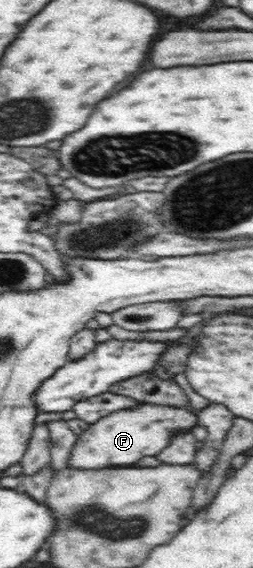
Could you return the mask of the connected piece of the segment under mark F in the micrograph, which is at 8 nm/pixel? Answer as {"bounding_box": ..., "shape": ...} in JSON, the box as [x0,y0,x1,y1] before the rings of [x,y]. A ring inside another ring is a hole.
{"bounding_box":[67,404,197,471],"shape":[[[145,404],[141,408],[117,411],[99,419],[99,422],[89,424],[81,435],[77,435],[77,441],[67,458],[67,468],[90,471],[132,466],[141,458],[156,456],[167,447],[167,443],[171,443],[175,434],[191,431],[195,425],[197,415],[185,408],[169,405]]]}

